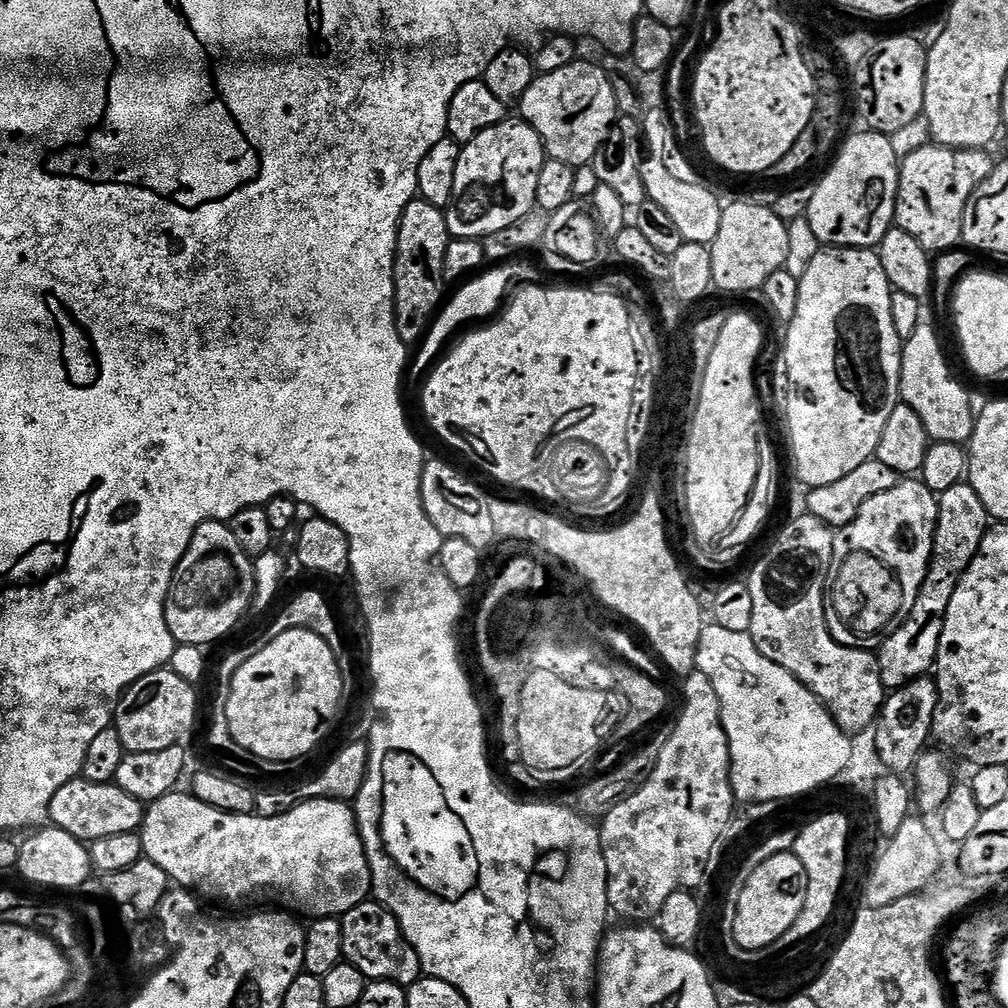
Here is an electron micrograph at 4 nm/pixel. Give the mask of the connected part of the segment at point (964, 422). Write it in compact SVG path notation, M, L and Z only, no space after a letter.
M922 322L908 340L903 341L902 370L900 371L900 399L922 418L926 426L929 441L954 442L967 445L976 429L977 413L972 412L972 400L968 392L956 381L948 360L944 357L944 348L940 345L940 336Z

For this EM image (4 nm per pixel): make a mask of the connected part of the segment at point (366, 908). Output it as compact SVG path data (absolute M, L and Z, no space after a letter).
M369 898L347 912L340 920L340 925L344 960L357 967L368 980L396 980L407 986L421 979L420 959L414 946L410 946L404 937L396 915L383 904Z

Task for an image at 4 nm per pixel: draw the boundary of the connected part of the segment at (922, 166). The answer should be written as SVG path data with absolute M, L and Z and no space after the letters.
M930 142L900 160L895 227L906 230L929 254L953 251L962 240L962 222L970 194L990 178L994 160L979 148L944 148Z

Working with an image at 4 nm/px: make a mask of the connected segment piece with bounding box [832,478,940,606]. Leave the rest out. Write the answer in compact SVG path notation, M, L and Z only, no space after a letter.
M904 478L883 494L874 494L858 510L854 522L839 529L833 535L832 558L842 558L850 550L872 550L876 554L886 554L886 560L900 566L902 582L906 590L906 606L914 606L920 593L922 582L928 573L928 563L932 560L932 547L936 537L936 523L940 502L937 493L928 489L919 479Z

